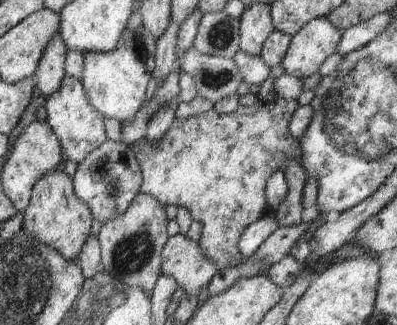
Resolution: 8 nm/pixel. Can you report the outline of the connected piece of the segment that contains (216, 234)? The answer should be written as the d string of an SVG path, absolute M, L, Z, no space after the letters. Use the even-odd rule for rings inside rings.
M278 97L276 101L258 101L250 106L238 106L236 111L233 111L229 114L220 115L217 114L213 109L200 114L199 116L187 117L186 119L174 118L174 121L170 124L168 131L157 140L150 141L147 137L135 141L130 145L131 150L134 152L135 158L139 163L139 168L142 174L142 183L139 187L140 194L151 194L157 199L157 202L161 206L174 206L176 208L185 207L191 214L193 219L197 219L202 223L202 237L199 241L199 246L201 250L206 254L206 257L209 257L216 264L217 270L224 268L234 268L242 263L244 255L240 253L238 249L238 241L240 235L242 235L244 229L258 221L266 213L268 213L268 203L265 198L265 185L266 180L269 178L269 175L272 172L278 170L285 170L285 163L288 160L298 160L301 158L301 149L299 141L289 132L288 124L290 123L290 118L293 117L294 110L300 106L296 100L287 100L284 98Z

